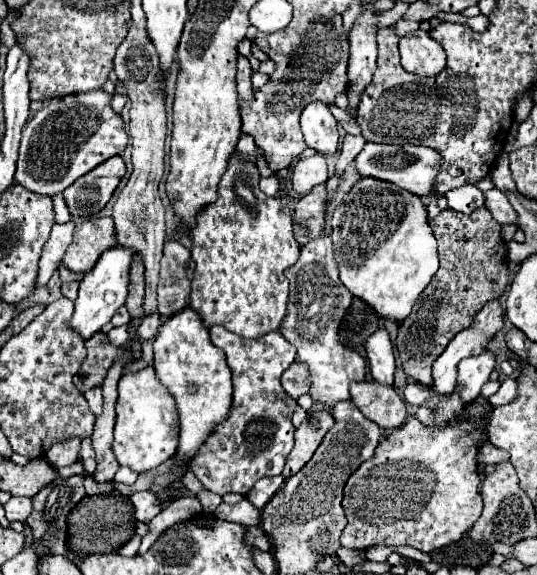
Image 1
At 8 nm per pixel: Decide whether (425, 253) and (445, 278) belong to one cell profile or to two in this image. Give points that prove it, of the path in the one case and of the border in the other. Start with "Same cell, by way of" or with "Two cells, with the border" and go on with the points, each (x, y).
Two cells, with the border (415, 304), (415, 302), (418, 302), (423, 290), (426, 290), (429, 282), (435, 277), (440, 266), (438, 242), (429, 224), (430, 219)

